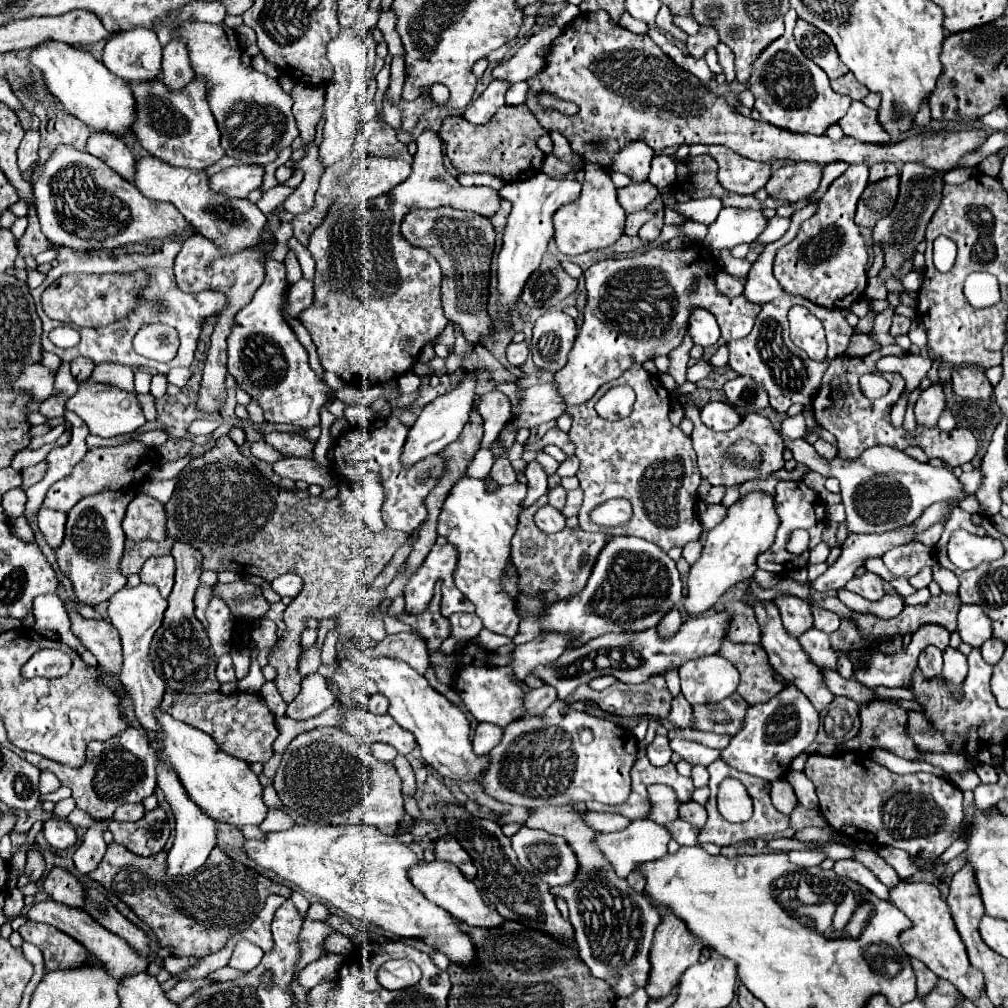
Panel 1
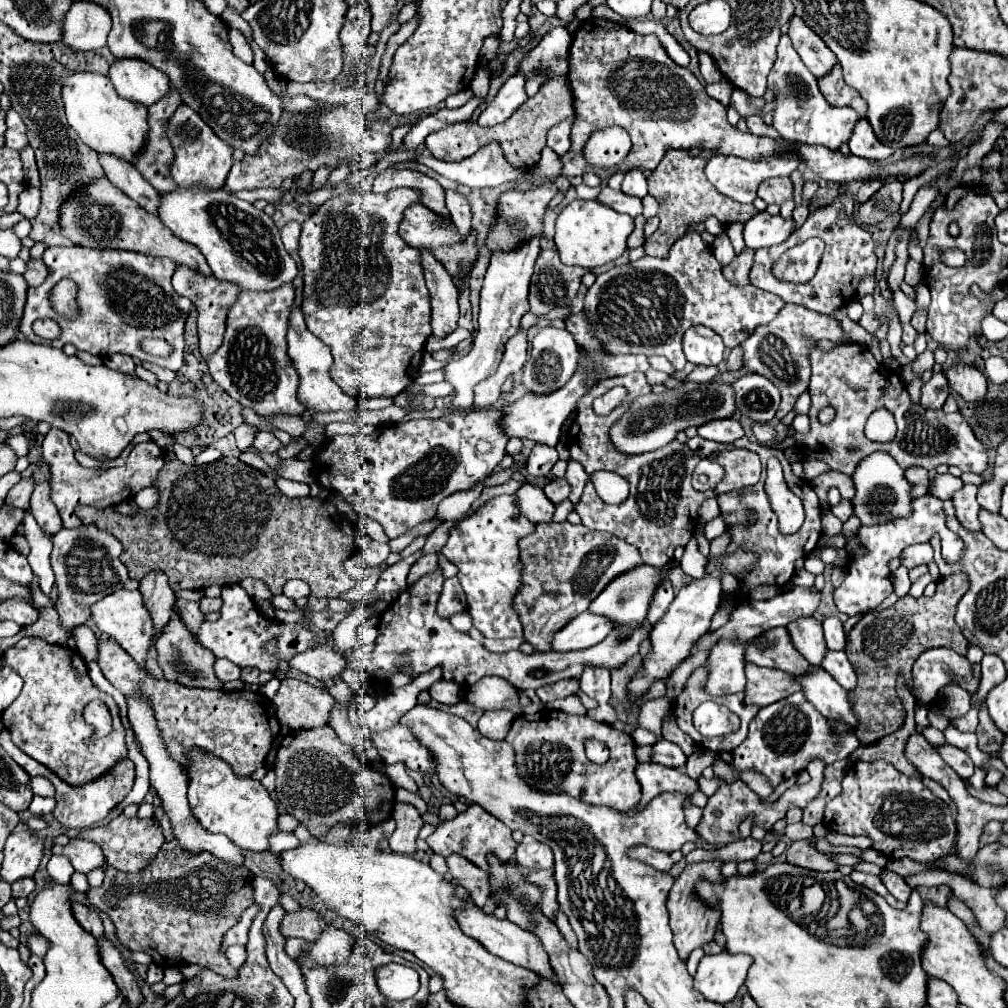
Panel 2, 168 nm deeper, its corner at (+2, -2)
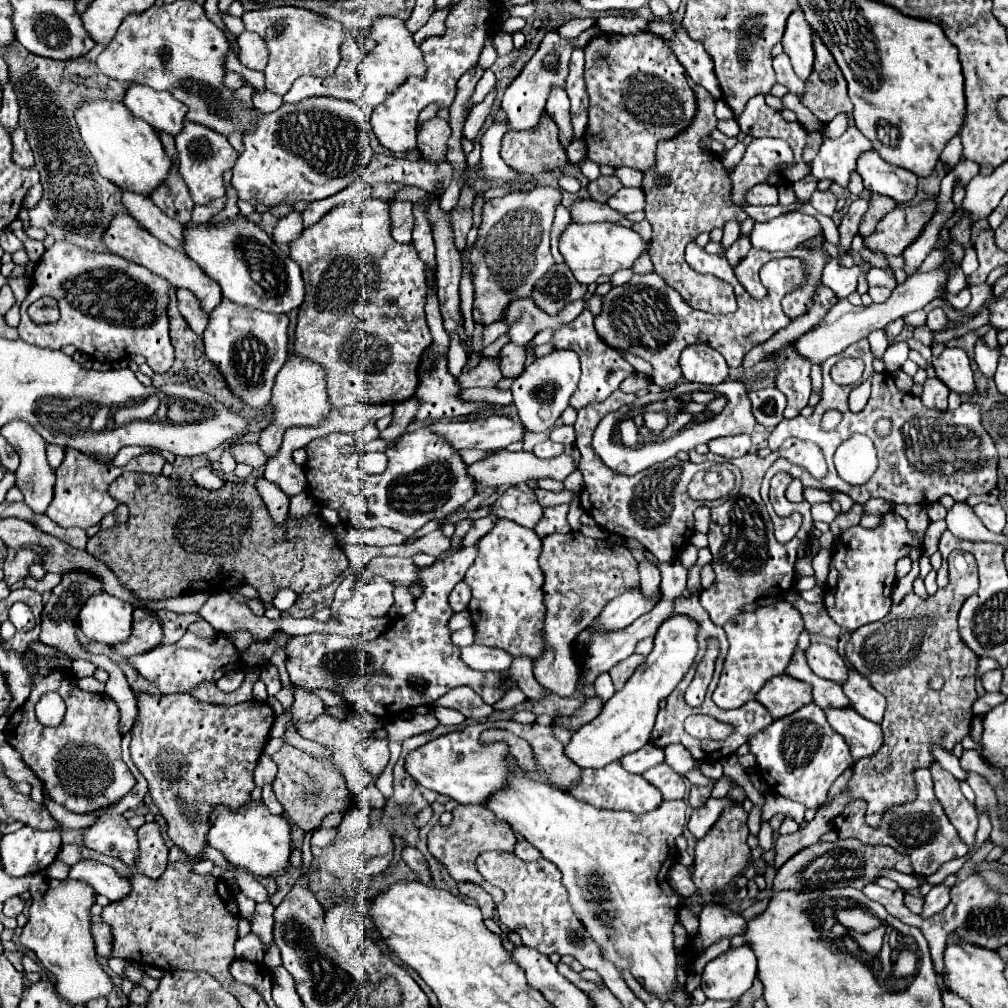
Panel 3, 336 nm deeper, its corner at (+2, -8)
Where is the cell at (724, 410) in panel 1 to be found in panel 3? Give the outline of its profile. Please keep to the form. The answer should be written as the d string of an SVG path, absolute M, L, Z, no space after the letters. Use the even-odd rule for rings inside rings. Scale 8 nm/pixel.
M727 436L727 438L715 438L715 440L711 440L709 444L709 450L713 452L713 454L719 454L719 456L723 456L723 458L727 458L727 460L733 460L733 458L739 458L739 456L743 456L743 454L747 454L749 452L749 448L751 448L751 440L749 440L749 436Z

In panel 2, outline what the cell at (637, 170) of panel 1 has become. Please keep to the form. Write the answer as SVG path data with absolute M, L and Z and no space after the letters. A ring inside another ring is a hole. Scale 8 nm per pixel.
M629 170L623 184L621 184L621 192L643 198L647 196L647 178L643 176L641 170Z

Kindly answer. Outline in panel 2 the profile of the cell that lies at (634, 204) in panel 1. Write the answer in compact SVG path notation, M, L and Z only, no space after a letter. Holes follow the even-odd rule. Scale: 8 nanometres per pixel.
M605 186L601 190L601 194L597 196L597 200L609 208L613 208L615 212L621 212L621 214L629 214L631 218L639 216L643 206L641 206L641 198L635 198L635 196L627 196L623 192L617 192L617 190L611 190L609 186Z

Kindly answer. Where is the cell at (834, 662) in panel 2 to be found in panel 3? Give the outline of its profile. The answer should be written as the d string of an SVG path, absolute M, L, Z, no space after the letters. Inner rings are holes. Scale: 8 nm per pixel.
M849 668L847 680L841 684L845 696L849 698L849 702L853 704L853 708L865 716L871 722L881 722L883 720L883 712L885 712L885 700L879 692L875 692L871 688L871 684L855 670Z

